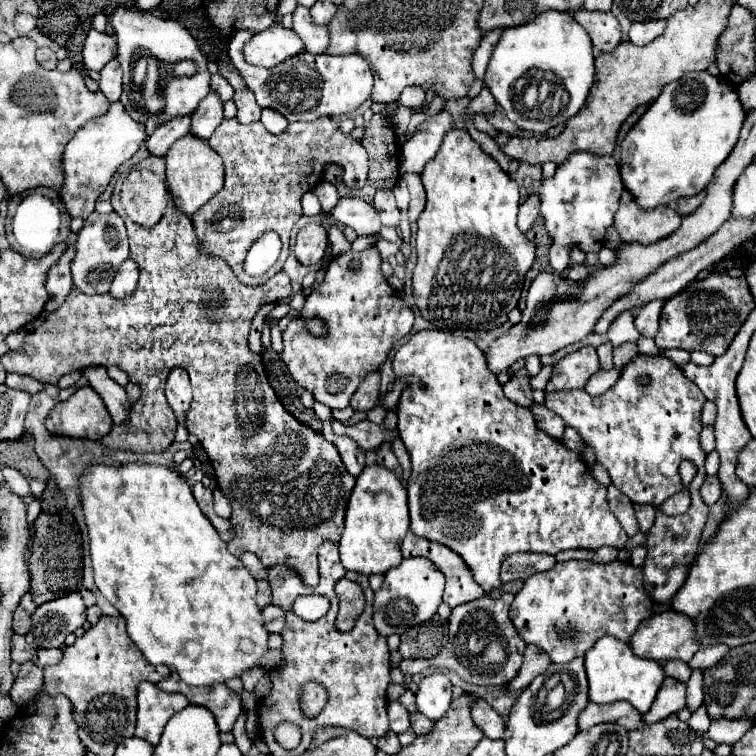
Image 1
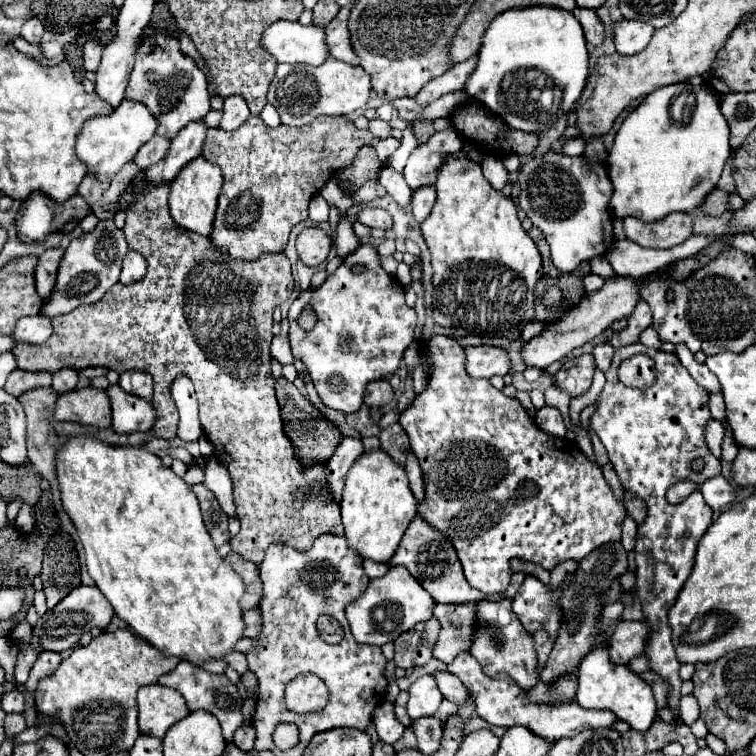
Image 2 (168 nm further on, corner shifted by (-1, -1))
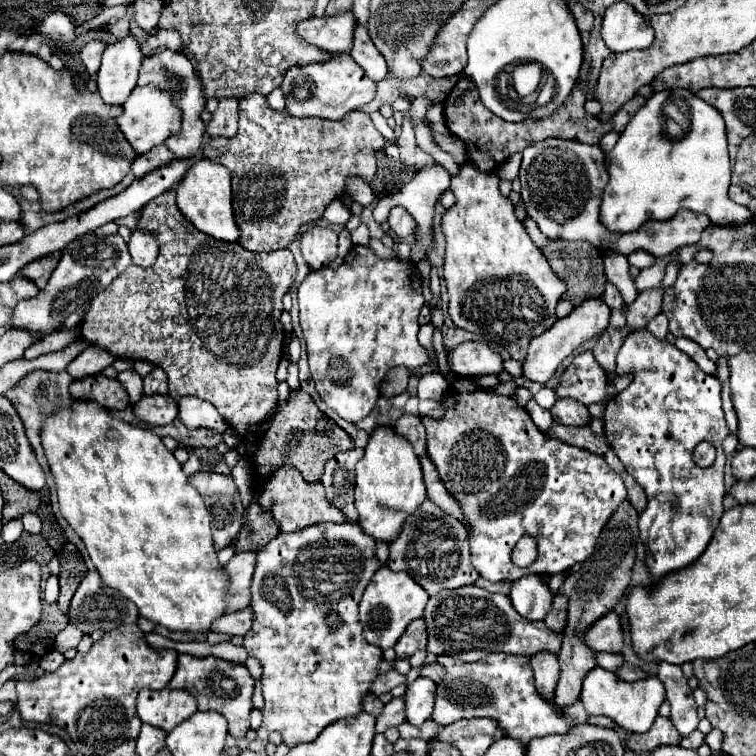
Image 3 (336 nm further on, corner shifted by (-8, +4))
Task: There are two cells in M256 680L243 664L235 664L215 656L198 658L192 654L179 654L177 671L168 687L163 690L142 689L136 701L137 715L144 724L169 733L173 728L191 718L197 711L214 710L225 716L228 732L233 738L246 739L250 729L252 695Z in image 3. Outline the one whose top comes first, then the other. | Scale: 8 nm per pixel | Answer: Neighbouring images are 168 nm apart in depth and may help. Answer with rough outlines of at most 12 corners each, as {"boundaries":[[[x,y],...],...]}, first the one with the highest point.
{"boundaries":[[[179,654],[168,688],[198,711],[225,716],[233,738],[250,729],[256,680],[243,664]],[[142,689],[144,724],[169,733],[198,711],[186,690]]]}

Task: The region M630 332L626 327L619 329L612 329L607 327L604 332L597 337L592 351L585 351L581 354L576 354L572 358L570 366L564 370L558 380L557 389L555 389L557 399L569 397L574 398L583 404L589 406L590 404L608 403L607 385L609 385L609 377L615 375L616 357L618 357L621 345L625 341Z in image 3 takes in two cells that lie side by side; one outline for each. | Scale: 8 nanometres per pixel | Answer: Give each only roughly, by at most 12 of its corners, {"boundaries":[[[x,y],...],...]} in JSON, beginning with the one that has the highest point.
{"boundaries":[[[607,327],[593,355],[607,376],[615,375],[616,357],[630,332]],[[593,351],[576,354],[555,389],[557,399],[608,403],[609,376]]]}

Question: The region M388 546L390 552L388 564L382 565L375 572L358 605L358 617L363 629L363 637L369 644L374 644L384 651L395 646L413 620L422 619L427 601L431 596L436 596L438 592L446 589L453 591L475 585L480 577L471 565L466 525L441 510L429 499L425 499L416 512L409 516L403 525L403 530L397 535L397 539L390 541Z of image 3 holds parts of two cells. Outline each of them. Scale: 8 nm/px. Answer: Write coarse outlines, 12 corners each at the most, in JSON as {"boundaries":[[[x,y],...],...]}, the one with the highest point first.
{"boundaries":[[[429,499],[386,567],[429,597],[475,585],[466,525]],[[382,565],[358,605],[363,637],[394,647],[429,598]]]}

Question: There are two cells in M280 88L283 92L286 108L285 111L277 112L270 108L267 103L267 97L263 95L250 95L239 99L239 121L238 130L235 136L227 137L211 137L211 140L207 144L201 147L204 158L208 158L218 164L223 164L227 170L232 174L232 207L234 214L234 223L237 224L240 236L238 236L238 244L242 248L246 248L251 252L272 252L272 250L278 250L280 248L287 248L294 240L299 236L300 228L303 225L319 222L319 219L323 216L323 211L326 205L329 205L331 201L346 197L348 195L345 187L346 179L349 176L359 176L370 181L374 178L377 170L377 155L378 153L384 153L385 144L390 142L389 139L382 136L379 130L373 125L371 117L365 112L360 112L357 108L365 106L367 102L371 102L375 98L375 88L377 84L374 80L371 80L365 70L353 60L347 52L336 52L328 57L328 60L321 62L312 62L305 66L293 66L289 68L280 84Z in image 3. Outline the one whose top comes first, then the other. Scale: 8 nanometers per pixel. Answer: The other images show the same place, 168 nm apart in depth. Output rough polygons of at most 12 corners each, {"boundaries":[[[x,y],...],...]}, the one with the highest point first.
{"boundaries":[[[347,52],[289,68],[290,116],[341,120],[377,84]],[[239,99],[204,158],[232,174],[238,244],[287,248],[370,181],[365,112],[296,118]]]}

